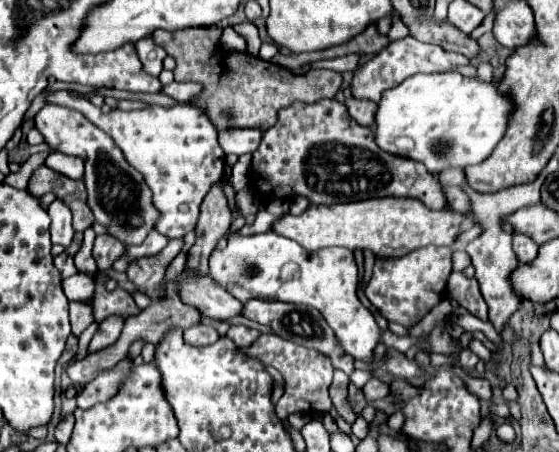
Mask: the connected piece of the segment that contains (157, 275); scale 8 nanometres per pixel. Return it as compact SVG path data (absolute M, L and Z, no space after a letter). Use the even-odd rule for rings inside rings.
M171 239L169 245L149 257L141 257L129 263L127 267L127 275L129 279L143 291L147 293L151 299L159 299L163 297L163 289L159 289L157 285L163 279L163 273L167 269L167 265L173 261L173 257L181 251L183 239Z

